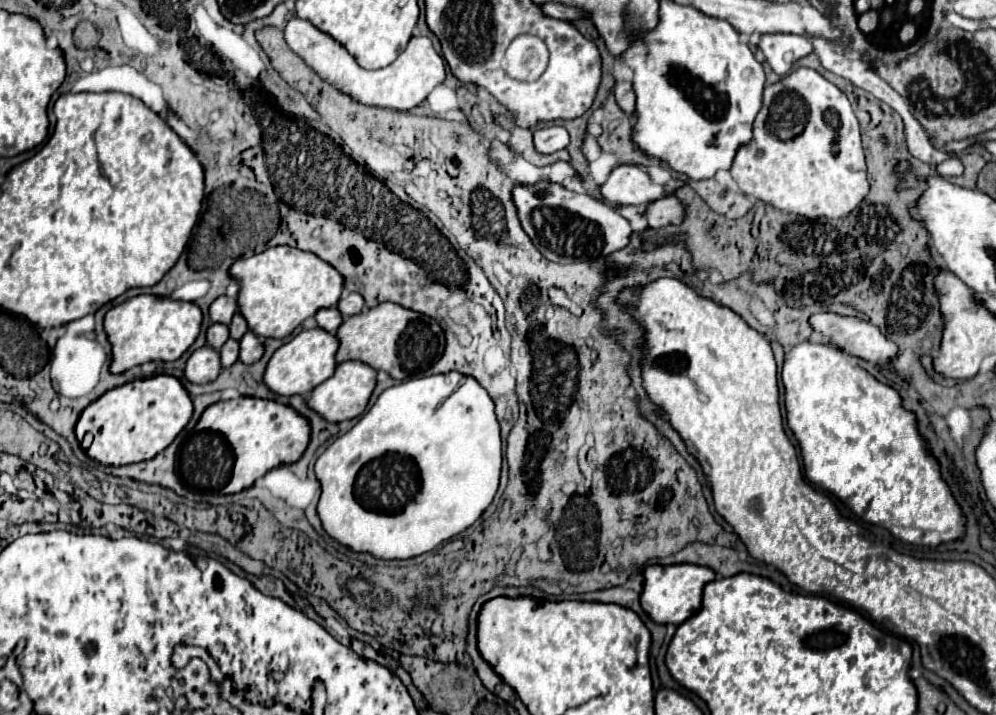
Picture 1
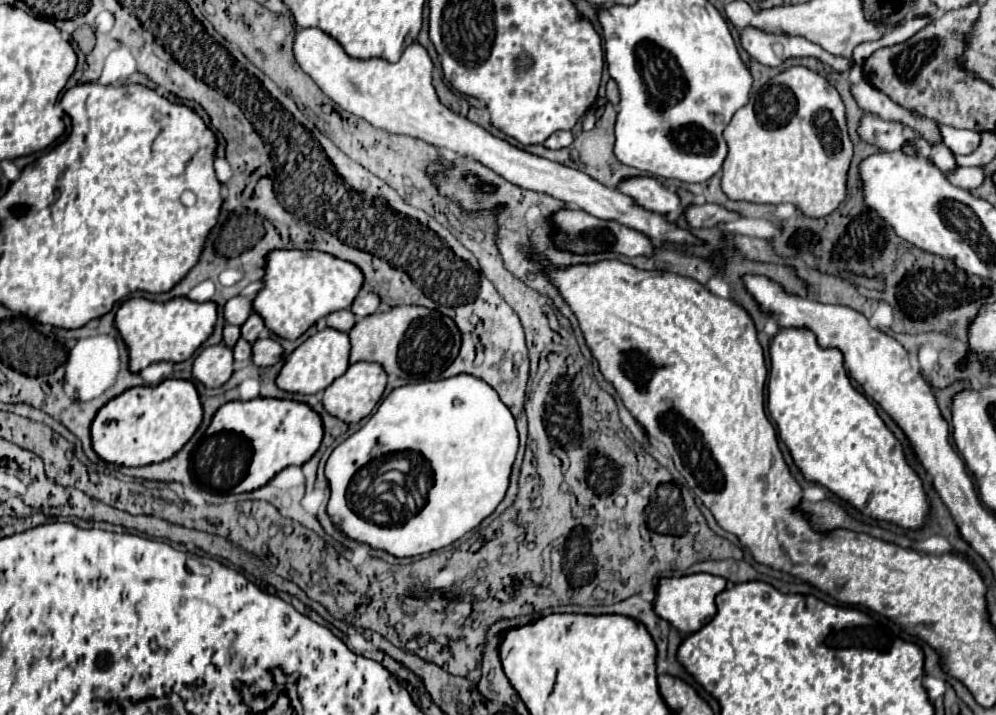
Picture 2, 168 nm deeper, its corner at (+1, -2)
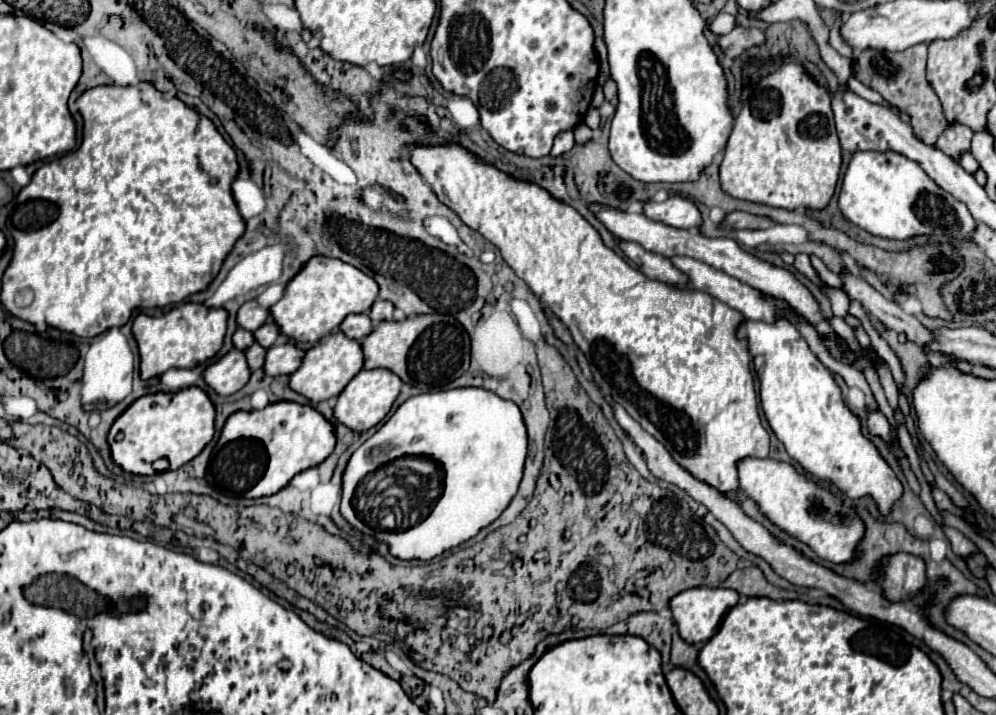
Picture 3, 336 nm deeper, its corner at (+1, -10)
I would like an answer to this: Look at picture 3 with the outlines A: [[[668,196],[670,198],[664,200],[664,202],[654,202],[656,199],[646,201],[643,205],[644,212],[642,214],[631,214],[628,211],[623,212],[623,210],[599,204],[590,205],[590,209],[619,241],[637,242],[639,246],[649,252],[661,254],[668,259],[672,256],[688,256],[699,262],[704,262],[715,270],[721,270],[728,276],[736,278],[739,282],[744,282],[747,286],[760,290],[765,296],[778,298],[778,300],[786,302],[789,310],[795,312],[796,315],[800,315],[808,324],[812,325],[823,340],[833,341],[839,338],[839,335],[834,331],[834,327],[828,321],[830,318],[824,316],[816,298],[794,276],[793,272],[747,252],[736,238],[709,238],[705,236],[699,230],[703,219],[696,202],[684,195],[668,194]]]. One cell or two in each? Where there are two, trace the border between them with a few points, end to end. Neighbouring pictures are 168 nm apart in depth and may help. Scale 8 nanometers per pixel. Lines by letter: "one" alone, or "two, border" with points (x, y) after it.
A: two, border (642, 213), (665, 225), (678, 228), (698, 228)

